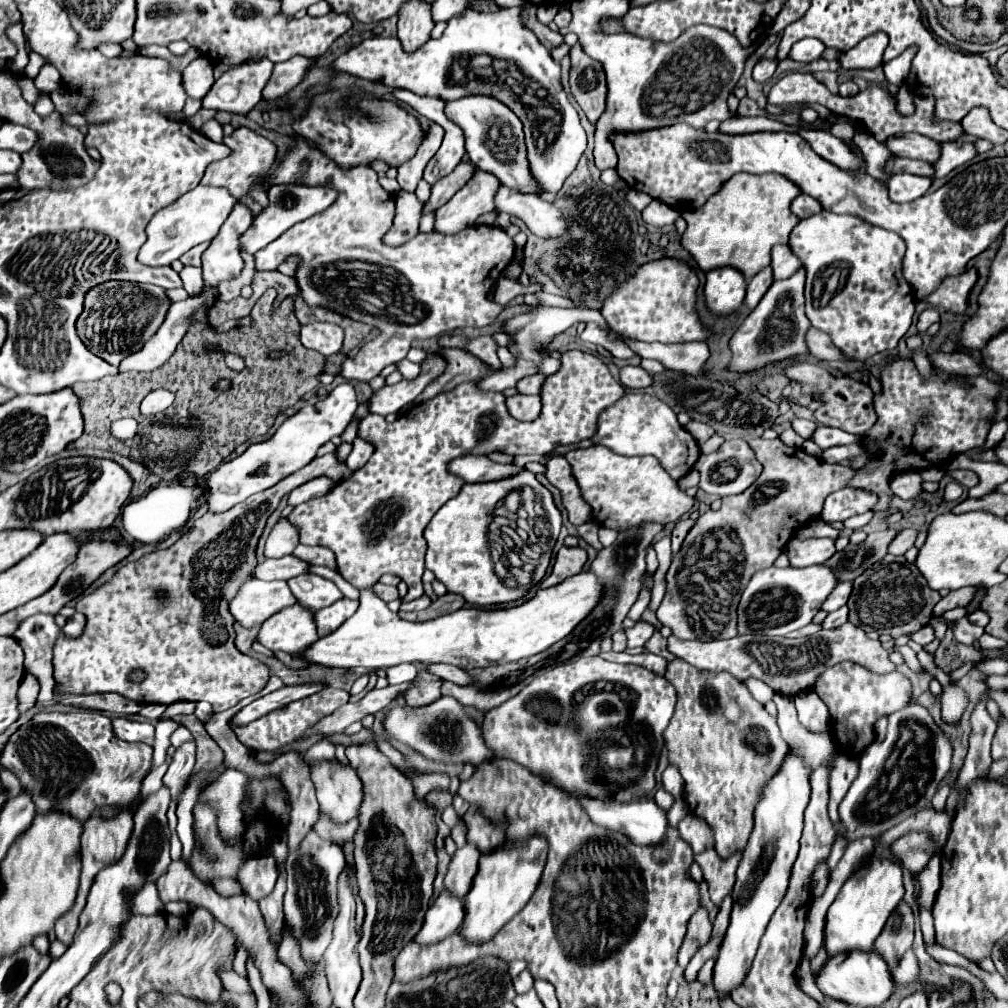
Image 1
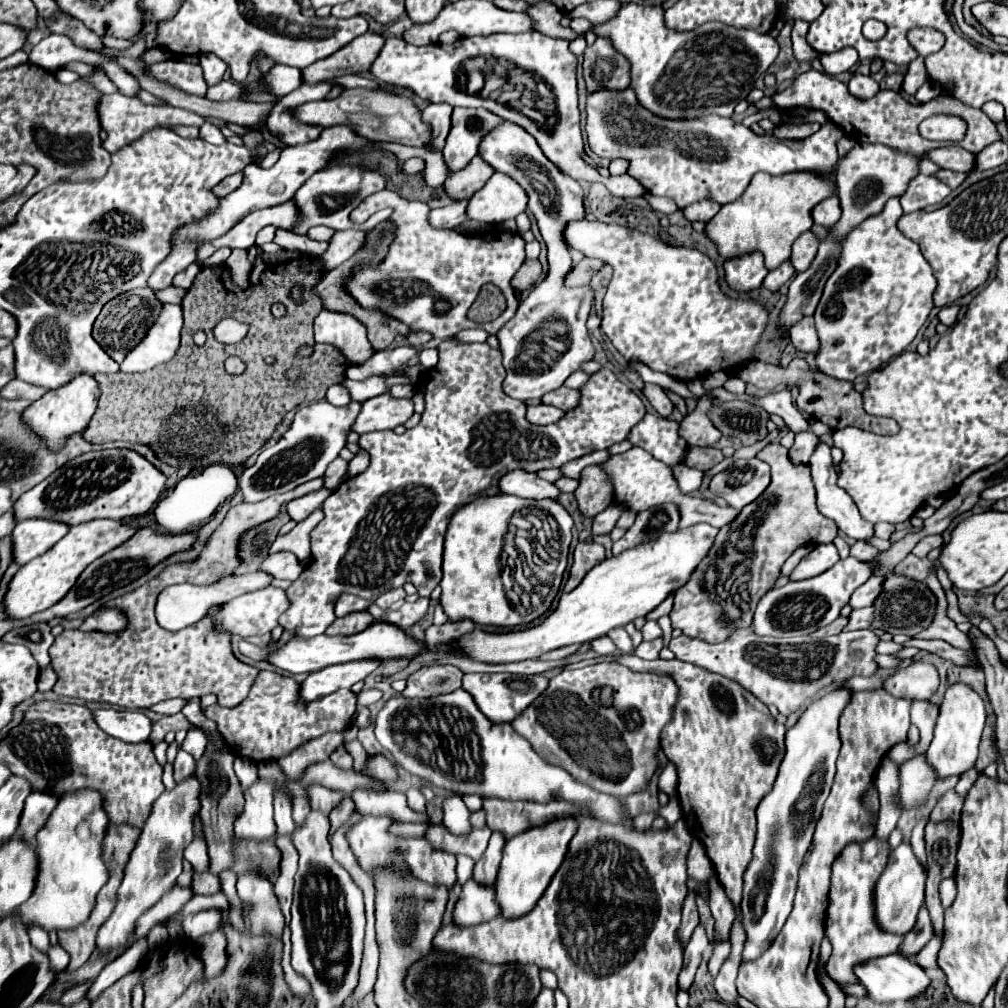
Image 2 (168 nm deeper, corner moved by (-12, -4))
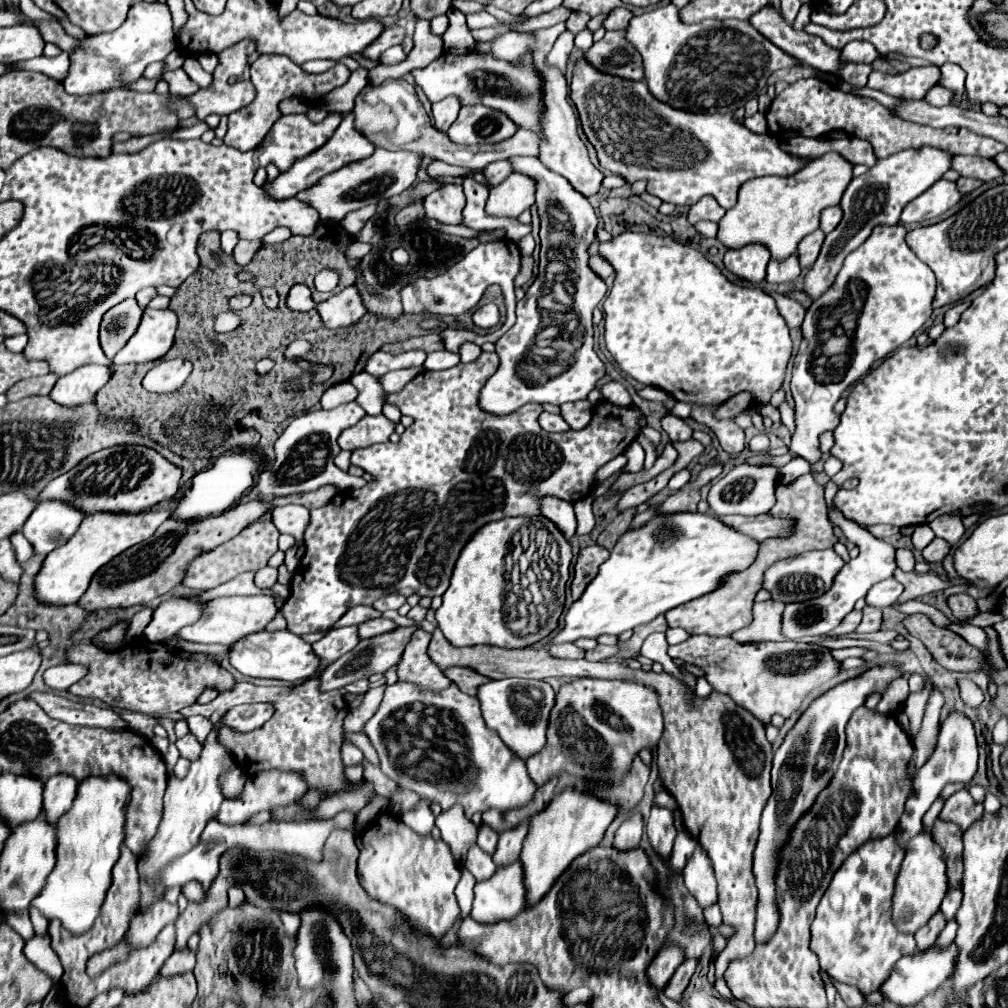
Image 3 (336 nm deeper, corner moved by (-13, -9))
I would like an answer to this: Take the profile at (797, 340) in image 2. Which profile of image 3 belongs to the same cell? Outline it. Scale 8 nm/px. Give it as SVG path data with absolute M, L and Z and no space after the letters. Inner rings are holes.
M770 293L770 295L776 299L778 311L784 317L784 321L788 323L788 327L790 329L800 327L802 319L804 319L804 307L798 301L794 301L794 299L786 297L786 295L780 295L780 293Z

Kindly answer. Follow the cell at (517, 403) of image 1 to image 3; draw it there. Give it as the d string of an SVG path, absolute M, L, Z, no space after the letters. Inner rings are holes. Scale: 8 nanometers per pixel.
M542 413L540 415L540 427L544 431L550 431L550 433L554 433L554 431L568 431L570 429L568 423L562 419L562 415L552 415L552 413Z

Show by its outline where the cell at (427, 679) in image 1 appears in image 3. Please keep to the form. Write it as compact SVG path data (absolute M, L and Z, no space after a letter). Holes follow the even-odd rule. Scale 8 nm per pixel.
M418 629L412 635L412 641L408 643L408 647L398 663L398 679L416 683L422 689L442 691L450 685L450 679L446 675L442 675L442 671L426 655L428 643L430 643L430 633Z

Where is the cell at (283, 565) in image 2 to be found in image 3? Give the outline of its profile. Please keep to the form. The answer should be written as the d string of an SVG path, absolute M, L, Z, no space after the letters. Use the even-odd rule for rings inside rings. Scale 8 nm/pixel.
M262 567L260 571L256 571L254 583L260 589L270 589L276 583L276 575L278 575L278 571L274 567Z

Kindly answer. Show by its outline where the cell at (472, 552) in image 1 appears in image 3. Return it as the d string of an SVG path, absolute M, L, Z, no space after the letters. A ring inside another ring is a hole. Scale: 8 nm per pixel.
M514 517L514 519L502 519L496 523L484 525L462 549L452 579L450 587L442 595L442 607L436 611L436 621L438 629L444 633L448 643L454 647L474 647L474 645L494 645L494 647L504 647L504 649L526 649L542 639L546 639L552 631L558 629L558 619L563 612L565 602L566 582L570 577L570 564L572 561L572 549L570 543L564 539L564 535L554 527L554 523L548 521L548 531L554 537L554 541L560 547L559 573L560 583L556 587L556 601L554 603L554 615L546 624L546 627L539 627L534 635L518 637L514 635L504 621L504 587L506 587L506 571L504 571L504 557L508 553L508 543L512 541L512 535L520 531L522 525L528 525L526 517Z

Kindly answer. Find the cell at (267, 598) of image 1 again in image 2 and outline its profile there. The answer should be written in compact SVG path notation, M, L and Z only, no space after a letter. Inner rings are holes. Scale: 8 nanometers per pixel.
M275 586L261 588L227 602L217 618L217 628L231 634L261 636L277 626L277 618L287 610L287 592Z

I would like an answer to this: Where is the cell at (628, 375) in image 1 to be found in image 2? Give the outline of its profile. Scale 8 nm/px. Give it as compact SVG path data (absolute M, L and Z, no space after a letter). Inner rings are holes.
M645 384L643 386L643 394L647 396L647 400L651 402L651 406L663 416L663 418L669 418L671 416L671 410L673 410L673 402L669 400L669 396L665 394L665 390L657 384Z

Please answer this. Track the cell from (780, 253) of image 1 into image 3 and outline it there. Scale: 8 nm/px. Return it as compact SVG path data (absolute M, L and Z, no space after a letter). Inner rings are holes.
M818 229L816 233L810 233L808 237L804 237L798 243L798 257L800 257L800 265L802 267L810 267L818 259L818 253L820 253L824 237L826 237L824 231Z

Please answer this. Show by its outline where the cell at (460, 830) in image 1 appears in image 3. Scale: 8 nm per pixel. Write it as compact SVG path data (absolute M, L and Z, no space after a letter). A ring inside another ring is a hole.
M472 845L466 857L466 869L474 875L476 881L482 881L496 871L496 865L488 853L484 853L478 845Z

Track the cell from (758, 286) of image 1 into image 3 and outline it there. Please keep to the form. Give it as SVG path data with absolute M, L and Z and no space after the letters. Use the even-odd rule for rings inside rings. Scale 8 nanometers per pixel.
M794 253L792 257L788 257L788 259L784 259L784 261L770 259L766 273L768 273L768 275L766 275L766 281L768 281L768 283L788 283L788 281L794 281L794 279L800 275L798 255Z

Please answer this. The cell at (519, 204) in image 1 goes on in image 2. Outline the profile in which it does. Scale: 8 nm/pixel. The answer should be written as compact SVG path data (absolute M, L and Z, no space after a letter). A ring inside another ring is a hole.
M597 220L569 222L563 230L563 238L569 248L583 252L587 258L597 258L613 266L615 282L609 284L603 300L601 330L627 360L637 358L653 370L665 372L673 378L683 378L681 382L689 382L691 378L699 378L715 370L739 372L739 366L753 358L753 346L759 342L759 336L767 324L767 310L755 300L727 298L719 290L715 264L699 250L667 246L637 230Z

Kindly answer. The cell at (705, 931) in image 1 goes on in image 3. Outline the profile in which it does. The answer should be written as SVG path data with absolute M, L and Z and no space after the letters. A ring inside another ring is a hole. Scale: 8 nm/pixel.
M684 959L682 965L674 971L674 975L670 977L670 981L668 981L666 987L664 987L664 995L666 995L668 999L678 1001L678 999L682 997L686 985L688 985L688 981L690 981L690 977L694 975L696 963L698 963L696 959Z

